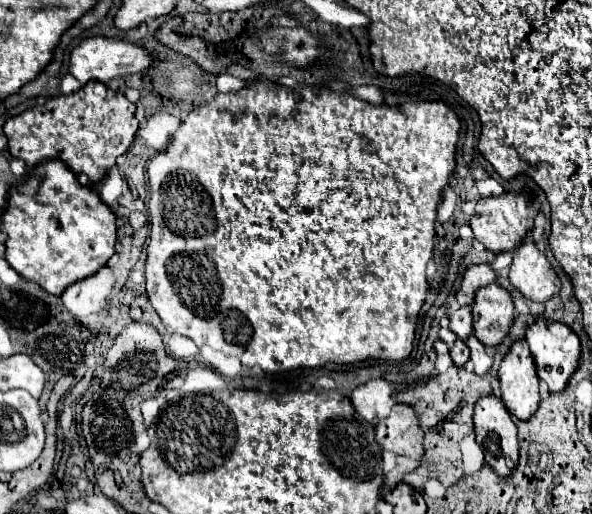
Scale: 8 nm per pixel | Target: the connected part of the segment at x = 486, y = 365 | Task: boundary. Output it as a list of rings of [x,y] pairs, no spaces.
[[[469,336],[469,340],[465,344],[471,350],[471,360],[475,364],[475,374],[485,376],[489,372],[489,368],[493,366],[493,358],[487,354],[487,348],[475,336]]]

